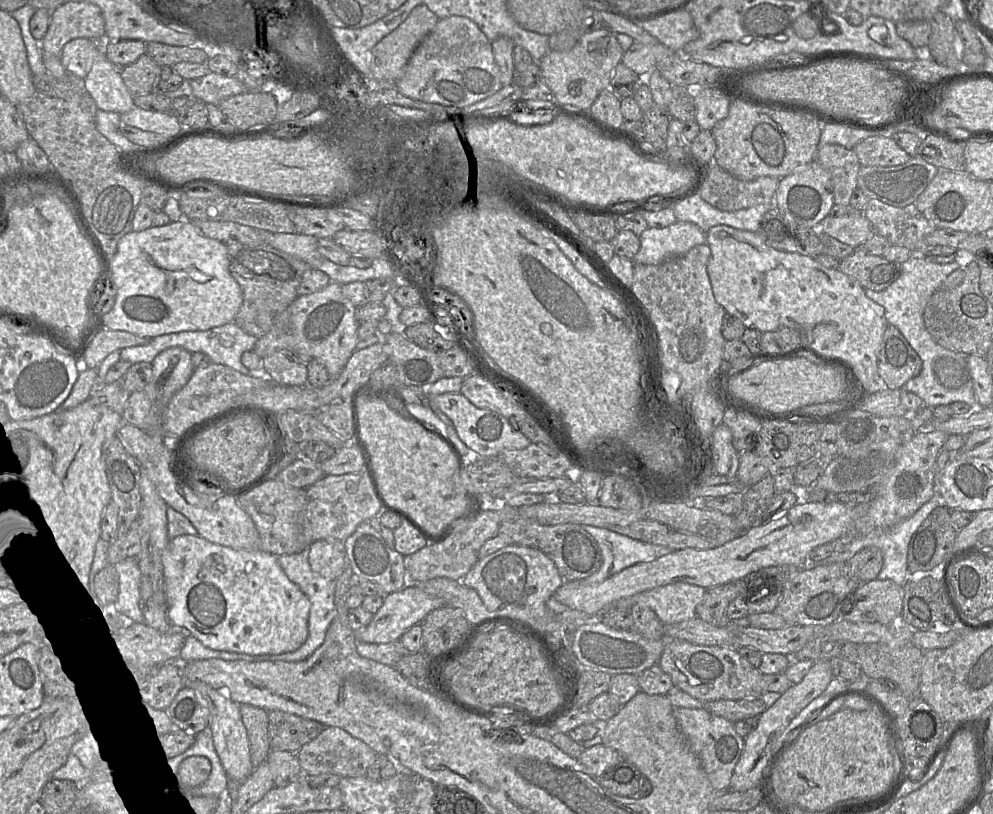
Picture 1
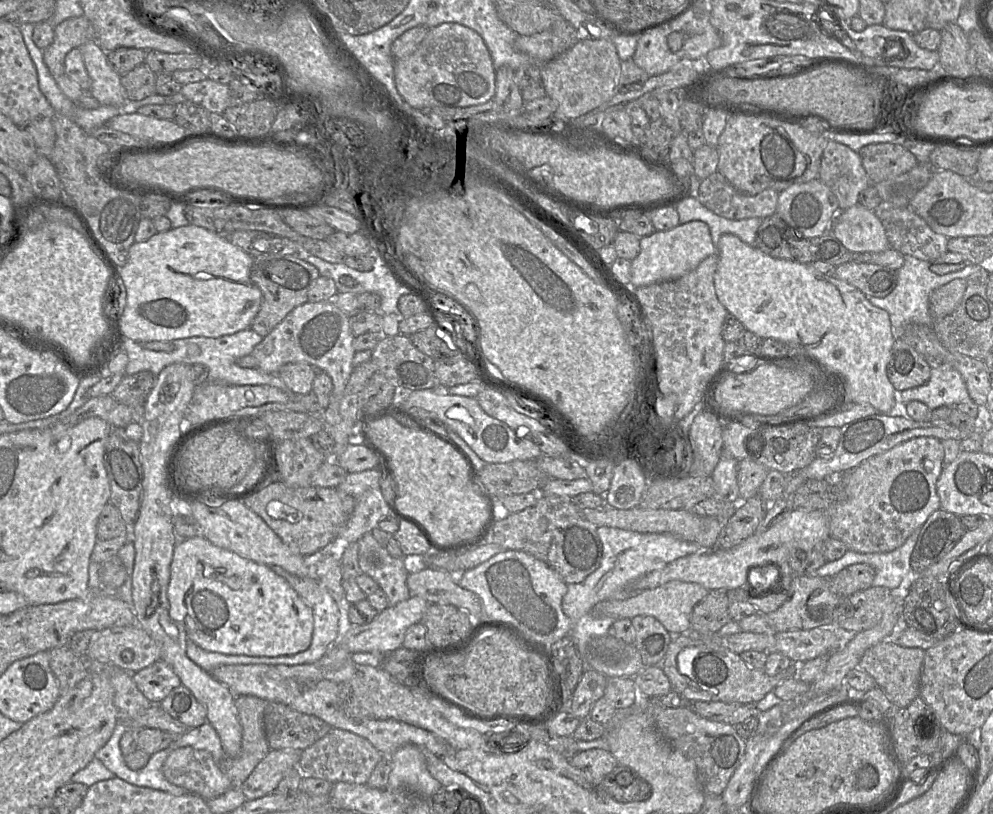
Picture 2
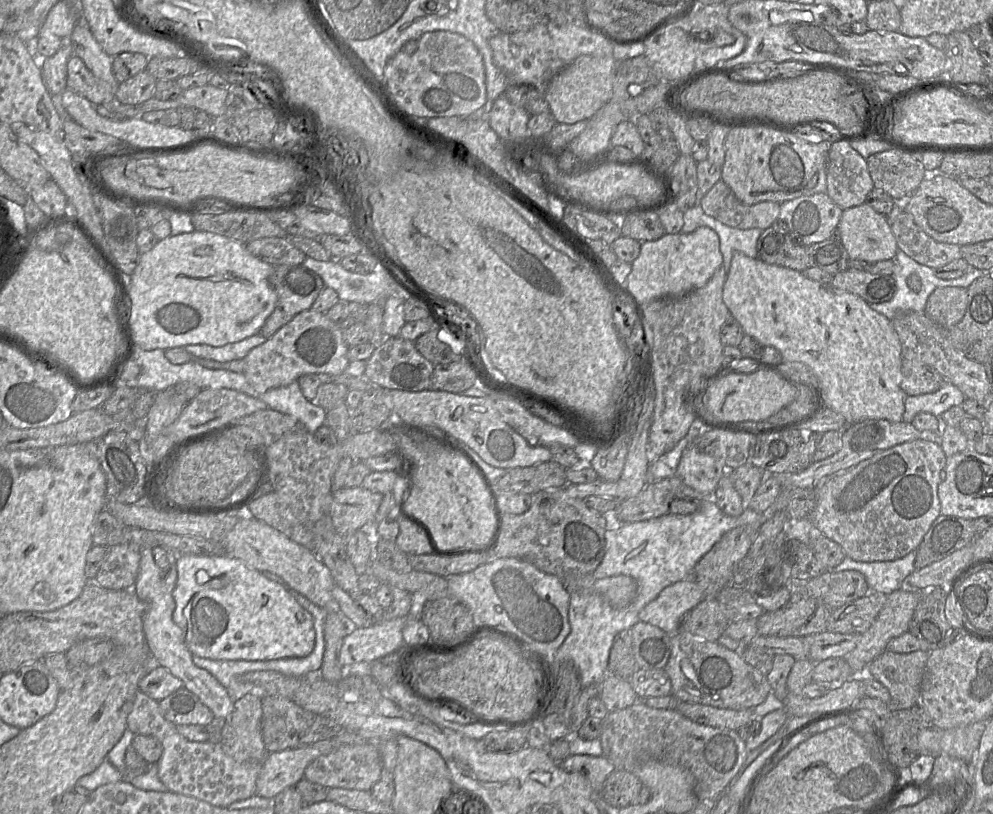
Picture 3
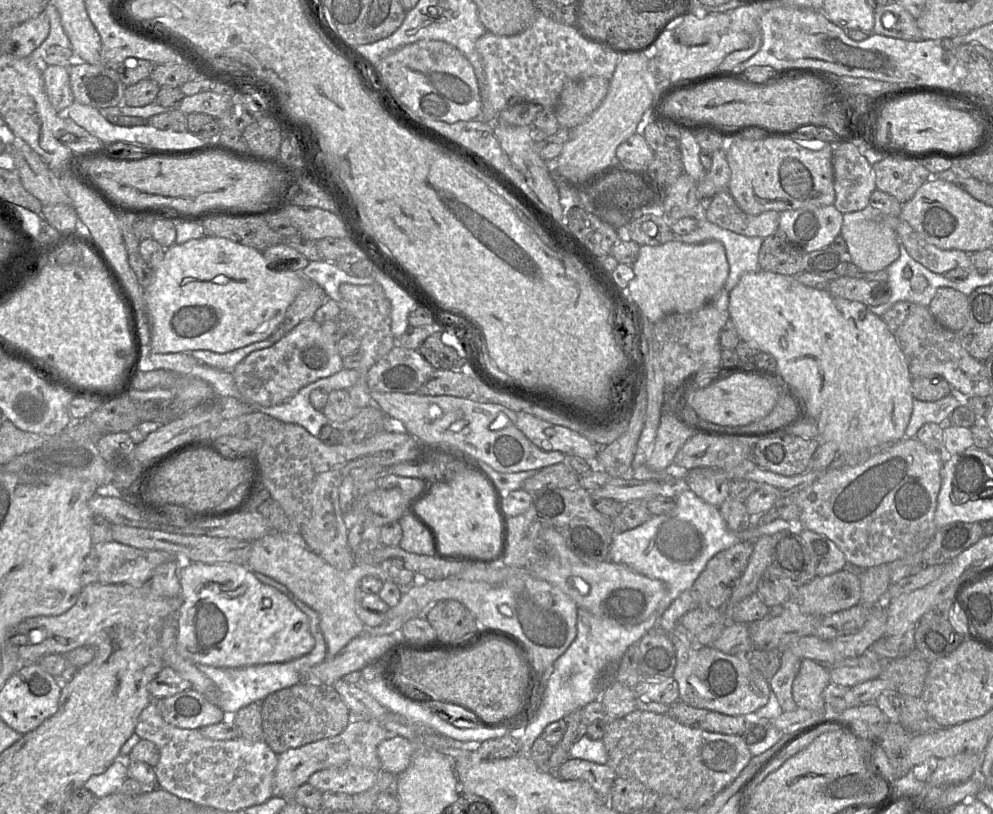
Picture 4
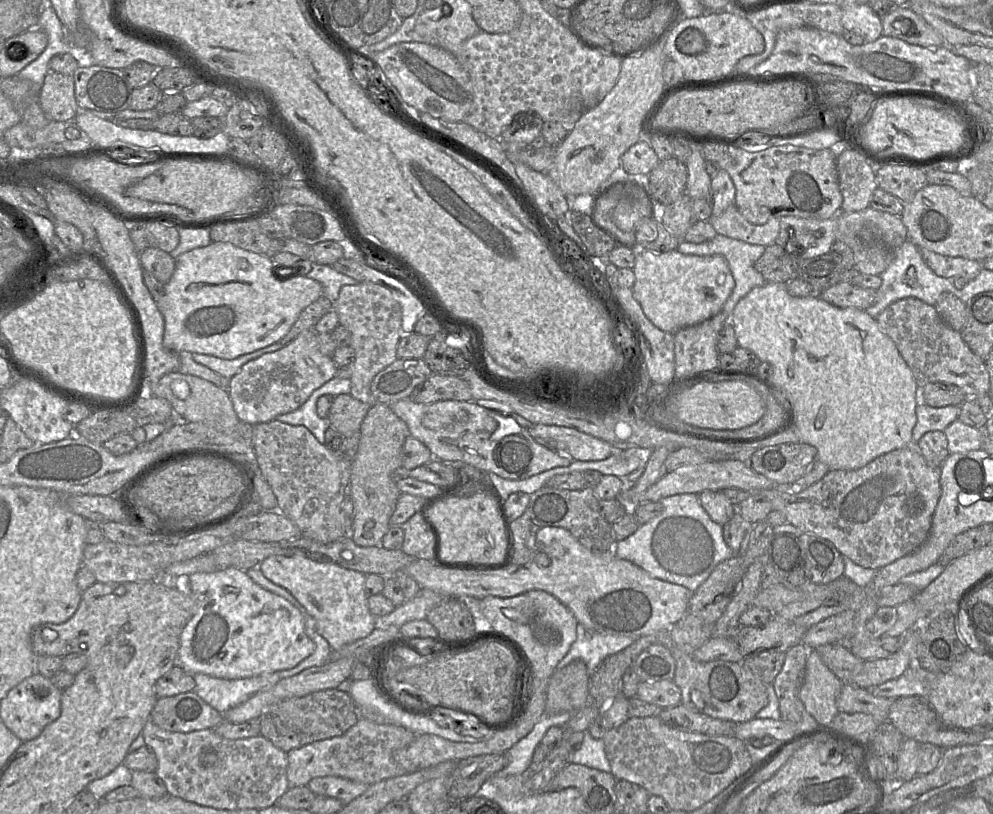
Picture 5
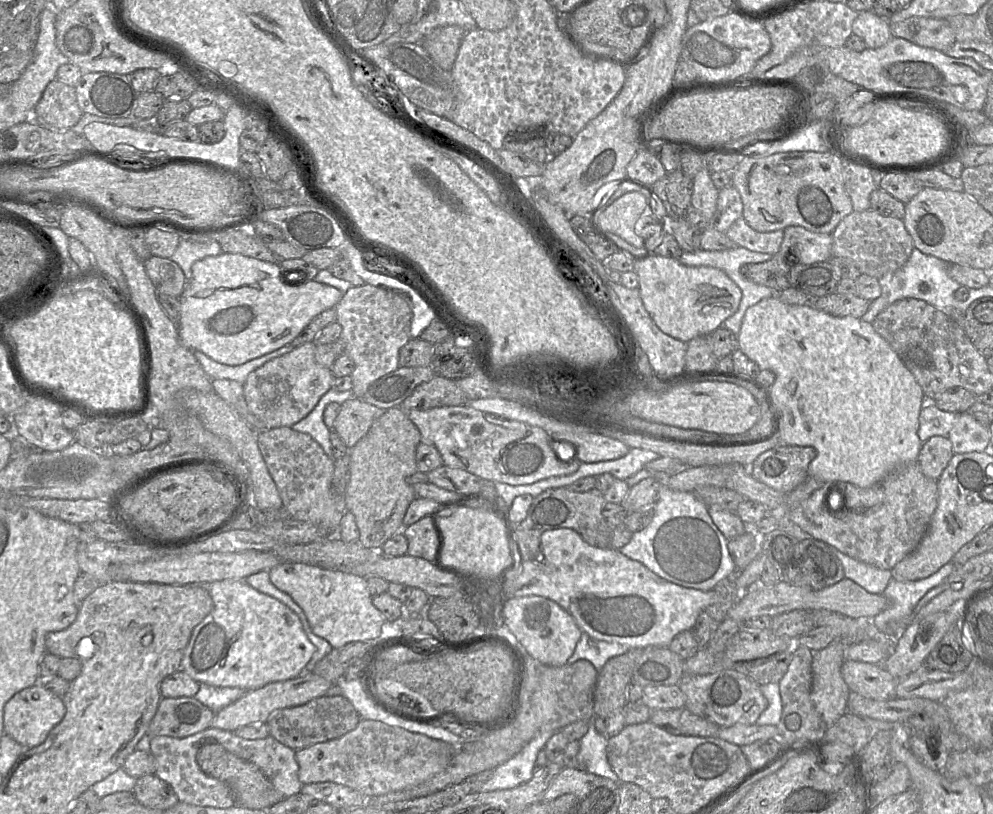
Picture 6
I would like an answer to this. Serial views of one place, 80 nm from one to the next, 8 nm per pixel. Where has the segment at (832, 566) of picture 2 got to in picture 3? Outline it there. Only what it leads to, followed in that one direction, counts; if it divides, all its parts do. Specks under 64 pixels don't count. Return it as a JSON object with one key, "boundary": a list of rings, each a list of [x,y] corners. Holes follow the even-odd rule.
{"boundary":[[[912,551],[897,560],[876,562],[858,562],[846,556],[839,565],[824,572],[858,571],[865,577],[869,591],[889,595],[899,590],[904,578],[915,570],[915,556],[916,551]]]}

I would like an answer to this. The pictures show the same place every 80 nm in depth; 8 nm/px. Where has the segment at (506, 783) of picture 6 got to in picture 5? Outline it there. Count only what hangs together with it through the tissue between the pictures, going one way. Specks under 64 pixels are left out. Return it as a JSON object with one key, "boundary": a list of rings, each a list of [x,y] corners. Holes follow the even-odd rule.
{"boundary":[[[544,711],[533,729],[505,753],[507,764],[499,773],[505,775],[530,773],[534,750],[541,743],[547,730],[552,726],[565,727],[570,718],[570,712],[546,714]]]}

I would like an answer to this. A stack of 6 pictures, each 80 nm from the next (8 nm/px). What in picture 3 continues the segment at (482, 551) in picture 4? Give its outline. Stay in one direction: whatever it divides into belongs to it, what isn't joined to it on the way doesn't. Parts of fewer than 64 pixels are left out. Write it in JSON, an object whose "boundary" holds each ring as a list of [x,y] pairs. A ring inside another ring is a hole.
{"boundary":[[[400,437],[403,452],[413,464],[413,487],[405,510],[424,522],[441,551],[455,548],[490,551],[496,540],[498,518],[493,494],[485,479],[467,459],[430,441]]]}

